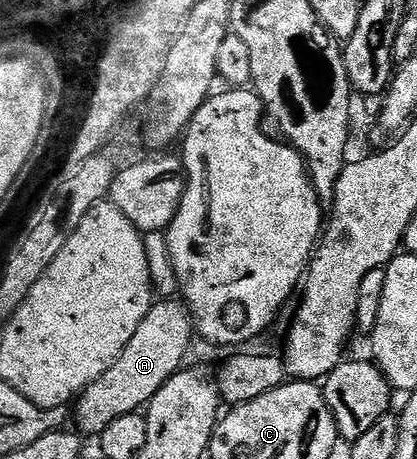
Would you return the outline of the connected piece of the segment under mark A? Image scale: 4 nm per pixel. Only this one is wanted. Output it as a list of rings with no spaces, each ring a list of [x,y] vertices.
[[[161,299],[153,303],[148,317],[138,326],[130,346],[122,350],[118,362],[102,374],[91,386],[80,393],[74,404],[74,424],[85,437],[99,437],[100,433],[122,414],[140,412],[162,390],[162,386],[174,373],[185,367],[188,347],[194,340],[194,321],[187,307],[179,299]]]

